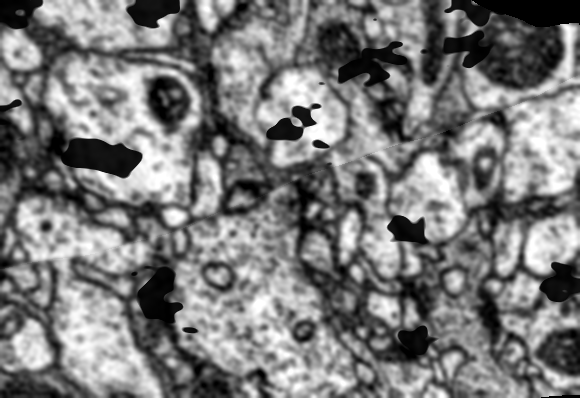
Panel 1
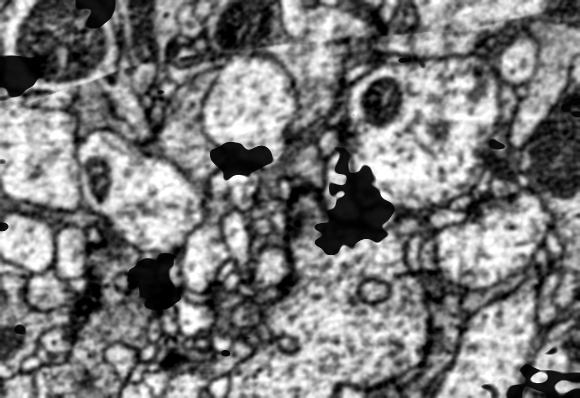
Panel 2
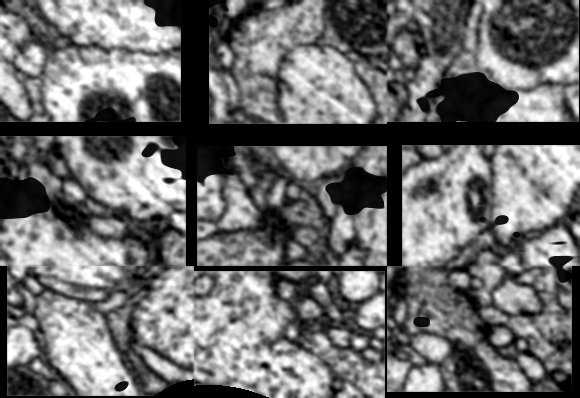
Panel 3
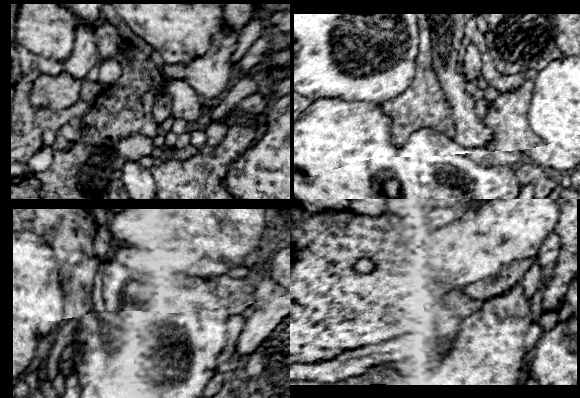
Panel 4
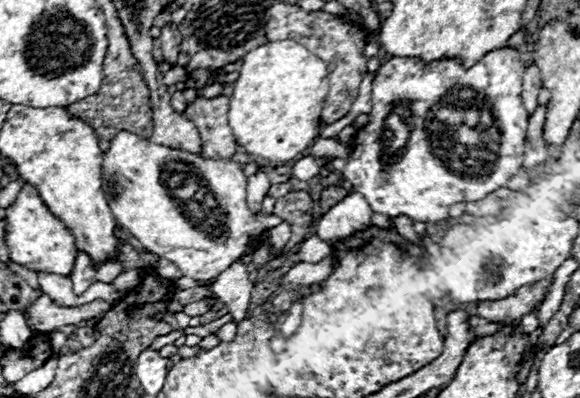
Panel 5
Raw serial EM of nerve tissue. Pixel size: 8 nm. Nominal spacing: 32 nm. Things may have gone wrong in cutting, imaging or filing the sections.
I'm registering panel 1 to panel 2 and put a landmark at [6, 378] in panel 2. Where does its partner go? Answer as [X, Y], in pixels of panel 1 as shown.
[560, 388]

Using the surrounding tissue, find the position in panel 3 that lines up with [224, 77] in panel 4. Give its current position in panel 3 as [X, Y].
[340, 285]

